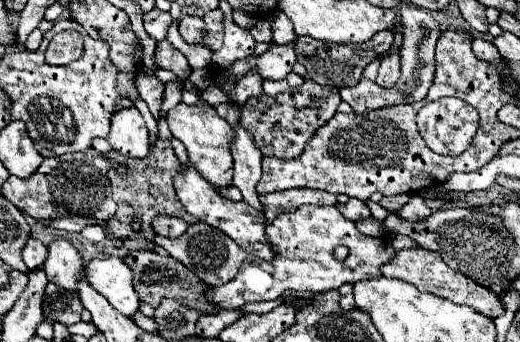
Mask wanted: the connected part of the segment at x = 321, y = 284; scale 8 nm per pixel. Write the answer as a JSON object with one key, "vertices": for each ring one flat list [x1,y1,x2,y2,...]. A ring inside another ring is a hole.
{"vertices":[[301,206,295,212,279,214,273,222,267,222,265,232,273,248,273,260,245,260,237,278,213,288,209,298,223,310,241,308,247,302,275,300,285,290,315,294,339,288,345,282,355,284,359,280,379,278,383,276,379,268,397,256,389,238,375,238,359,232,355,222,347,220,337,206],[339,246,349,248,349,258,337,260,333,256]]}

